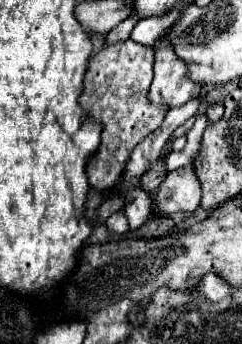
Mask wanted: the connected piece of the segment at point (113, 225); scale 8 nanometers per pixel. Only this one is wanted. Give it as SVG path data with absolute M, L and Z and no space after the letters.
M113 213L109 219L107 219L107 231L109 233L117 233L117 235L123 235L129 231L129 225L125 221L125 215L123 213Z

